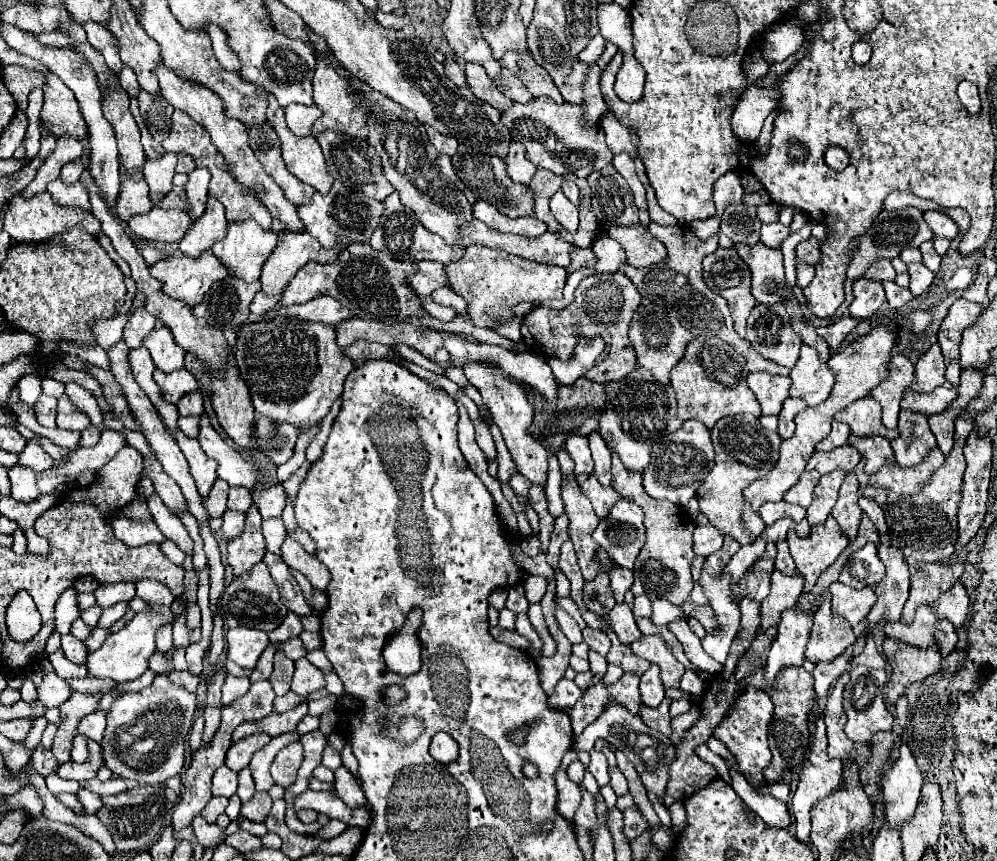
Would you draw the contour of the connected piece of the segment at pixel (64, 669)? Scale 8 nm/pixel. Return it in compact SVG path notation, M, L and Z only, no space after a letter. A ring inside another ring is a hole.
M62 650L54 652L48 660L52 662L52 666L54 666L54 670L56 670L56 674L60 678L86 678L88 676L88 672L86 672L88 666L86 664L74 664L74 662L70 662L64 656Z

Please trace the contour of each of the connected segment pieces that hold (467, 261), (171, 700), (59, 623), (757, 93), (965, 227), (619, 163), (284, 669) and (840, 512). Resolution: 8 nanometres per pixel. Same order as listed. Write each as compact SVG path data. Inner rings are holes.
M468 246L458 262L446 266L446 274L454 292L468 300L468 314L480 328L490 328L494 316L512 318L510 308L518 302L540 304L546 298L562 298L568 278L562 266L532 262L488 246Z
M156 676L148 688L140 692L126 692L120 696L110 712L108 712L108 726L104 730L104 738L100 742L104 764L120 778L136 780L142 784L160 784L168 778L180 774L184 770L184 750L186 750L186 736L194 722L196 710L196 694L178 686L168 680L168 676Z
M68 588L56 602L56 630L64 636L70 632L72 622L80 616L78 608L78 592L76 588Z
M750 86L742 94L742 98L732 114L734 134L744 142L754 142L760 136L760 130L762 130L766 116L776 108L774 104L776 104L774 90Z
M951 208L951 209L942 209L943 212L946 212L947 215L949 215L954 222L958 225L960 228L961 233L966 233L969 230L970 227L970 217L965 212L965 210L962 209L956 209L956 208Z
M620 152L620 154L616 154L614 156L614 168L626 178L626 182L628 182L628 186L632 188L632 192L634 192L634 198L636 198L636 206L638 208L646 208L646 196L644 196L644 186L642 186L642 182L638 180L638 176L636 176L636 168L634 168L634 160L630 158L630 154L628 152Z
M276 652L274 656L274 672L270 676L270 684L276 692L276 696L284 696L290 690L290 680L294 674L294 662L282 656L282 652Z
M850 472L850 474L846 474L846 480L844 480L844 484L840 488L838 502L832 508L832 516L836 518L842 534L848 540L854 540L858 524L860 524L860 516L862 516L862 510L858 506L858 498L860 498L858 480L856 480L854 472Z

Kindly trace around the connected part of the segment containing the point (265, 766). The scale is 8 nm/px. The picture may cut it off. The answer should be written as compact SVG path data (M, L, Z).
M290 732L288 734L288 740L284 740L284 734L282 736L276 736L268 742L268 746L260 748L252 762L250 762L250 770L252 770L252 776L254 776L254 782L256 782L256 790L270 790L274 786L274 780L270 776L270 764L274 760L274 756L278 754L278 750L282 750L284 746L296 742L300 736L296 732Z

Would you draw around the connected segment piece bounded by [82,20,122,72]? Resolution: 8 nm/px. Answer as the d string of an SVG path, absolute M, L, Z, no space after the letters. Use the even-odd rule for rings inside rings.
M88 20L82 26L88 34L88 42L104 56L108 68L114 68L114 72L120 72L122 60L118 56L118 44L114 44L114 36L110 36L110 32L106 32L106 28L94 20Z

